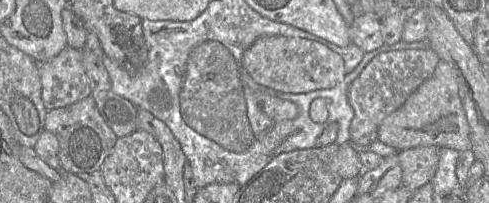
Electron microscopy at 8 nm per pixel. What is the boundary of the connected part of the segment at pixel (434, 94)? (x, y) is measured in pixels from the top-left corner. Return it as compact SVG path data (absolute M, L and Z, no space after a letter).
M440 60L432 76L401 107L384 118L378 128L378 139L398 151L428 145L459 152L472 149L471 130L459 95L458 70Z

